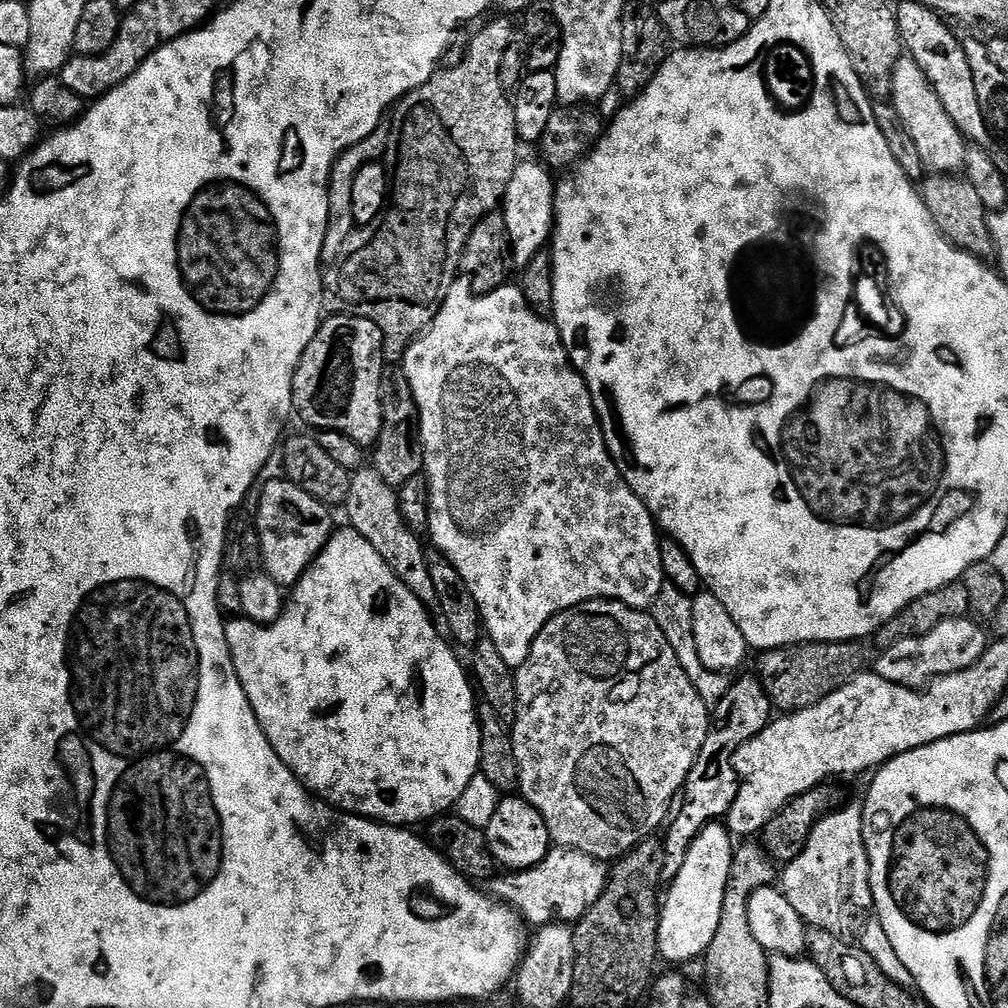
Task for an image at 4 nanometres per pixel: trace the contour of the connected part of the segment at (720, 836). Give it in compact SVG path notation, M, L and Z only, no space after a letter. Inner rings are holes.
M713 822L708 824L698 834L698 838L694 838L690 850L686 850L682 870L678 870L676 877L667 885L668 897L665 895L662 900L657 946L659 955L663 959L668 959L672 964L688 964L691 960L699 961L708 951L710 942L714 942L714 933L718 930L718 921L722 919L722 902L726 898L726 882L730 878L733 855L734 837L723 823Z

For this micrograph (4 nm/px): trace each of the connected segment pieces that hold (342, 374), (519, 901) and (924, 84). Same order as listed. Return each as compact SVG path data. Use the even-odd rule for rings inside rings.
M329 315L314 334L310 346L306 346L296 367L292 379L292 407L295 415L300 415L312 430L334 430L338 434L346 434L346 438L358 442L361 448L371 449L384 425L384 367L384 331L377 324L361 316Z
M553 847L546 854L546 858L542 858L542 862L538 862L538 866L515 874L497 875L487 881L486 888L500 903L507 904L509 908L518 912L525 925L541 926L553 922L577 922L602 897L604 888L607 886L609 871L609 865L605 861L596 860L593 856L587 856L581 852L575 852L572 848Z
M907 54L901 55L892 71L891 84L890 103L897 111L897 119L900 120L906 135L918 150L918 155L924 163L925 169L936 174L959 173L965 167L965 141L954 126L950 114L946 114L938 94L932 88L932 83L926 78L920 63Z

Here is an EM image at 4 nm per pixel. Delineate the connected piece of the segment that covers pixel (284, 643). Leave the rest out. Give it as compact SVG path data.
M350 526L343 527L337 527L333 531L326 546L316 555L316 561L305 570L297 584L291 585L282 614L275 622L255 624L250 619L237 618L225 623L224 633L230 658L266 738L270 746L274 746L274 754L282 758L284 765L300 779L301 784L315 799L323 800L341 812L364 816L382 824L423 825L451 813L462 798L466 786L480 771L480 722L474 684L465 665L463 668L459 658L452 653L453 645L445 639L439 627L436 629L432 625L426 605L392 573L382 554L378 554L378 550L374 550L374 546L370 546L370 542L362 538L362 534L358 534Z

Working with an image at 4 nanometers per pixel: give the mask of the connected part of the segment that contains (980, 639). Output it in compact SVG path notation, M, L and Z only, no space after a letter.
M971 618L942 622L934 626L930 634L899 640L889 648L883 649L876 660L874 671L877 676L886 678L886 682L894 682L907 688L922 688L932 680L937 680L939 676L949 676L966 670L974 666L978 658L982 658L982 654L988 649L990 636L980 628L983 627Z

